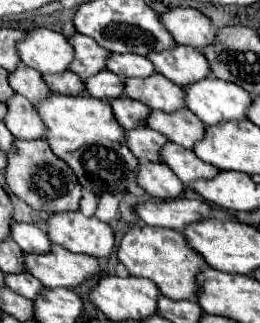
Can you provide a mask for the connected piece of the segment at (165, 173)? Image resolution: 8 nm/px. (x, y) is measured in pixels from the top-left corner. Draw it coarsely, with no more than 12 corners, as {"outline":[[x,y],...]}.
{"outline":[[142,161],[140,187],[156,199],[182,197],[184,185],[166,163]]}

